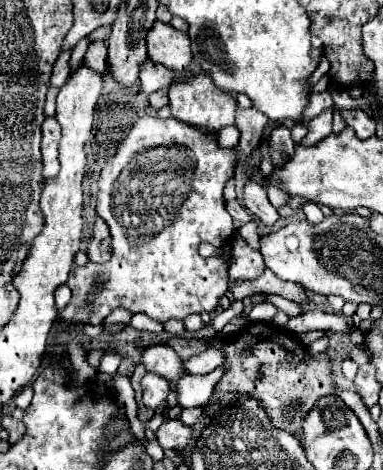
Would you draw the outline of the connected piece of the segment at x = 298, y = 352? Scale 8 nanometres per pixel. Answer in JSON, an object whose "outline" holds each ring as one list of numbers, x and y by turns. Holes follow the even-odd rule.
{"outline":[[251,322,247,329,231,337,211,337,211,339,185,339,171,337,167,341,181,359,189,359,191,355,199,355,201,351,215,347,223,351,225,373,217,381,213,389,213,397,221,399,231,393,235,397,249,395,255,401,261,401,265,413,269,413,271,425,275,429,285,429,301,439,301,421,309,409,321,397,335,397,337,387,331,371,331,359,327,353,311,353,293,333,275,329,263,322],[255,327,261,327,263,333,255,333]]}

